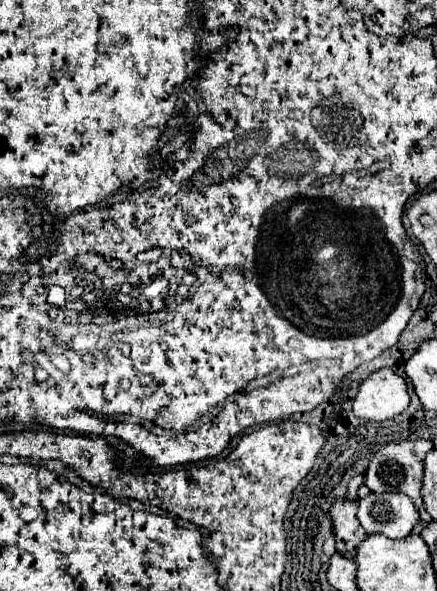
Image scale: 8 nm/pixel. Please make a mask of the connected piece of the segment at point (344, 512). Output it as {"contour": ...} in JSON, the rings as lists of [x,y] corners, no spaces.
{"contour":[[[334,500],[330,508],[336,550],[348,554],[348,558],[352,558],[352,550],[366,538],[366,532],[356,518],[356,506],[356,500]]]}

